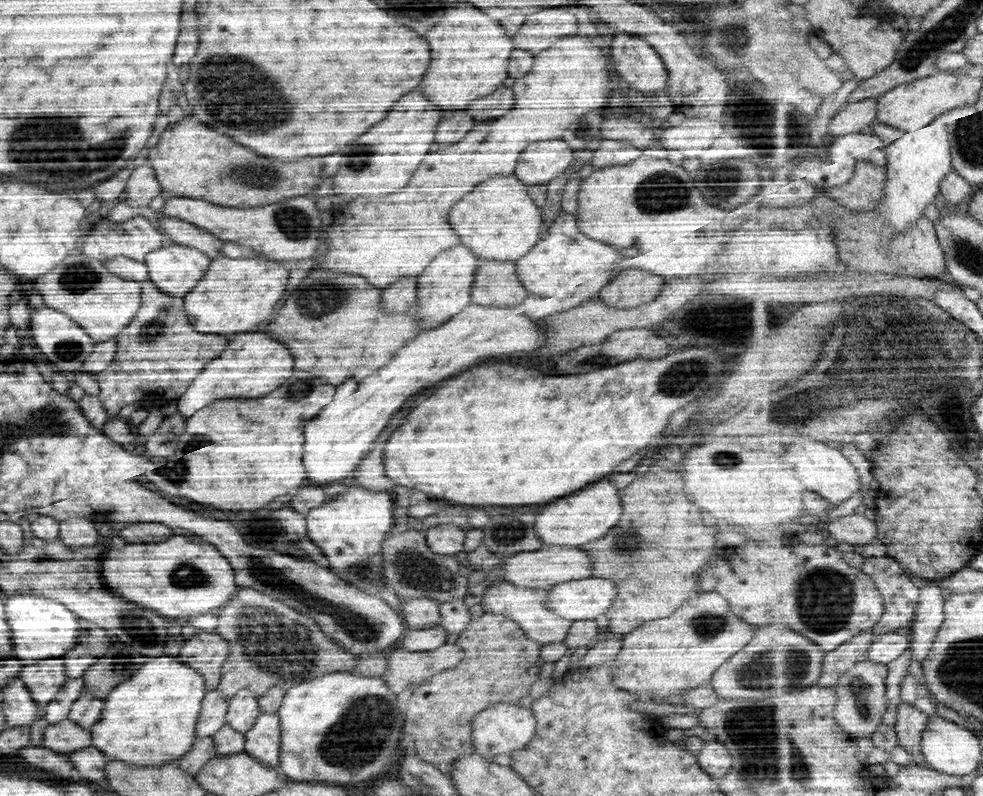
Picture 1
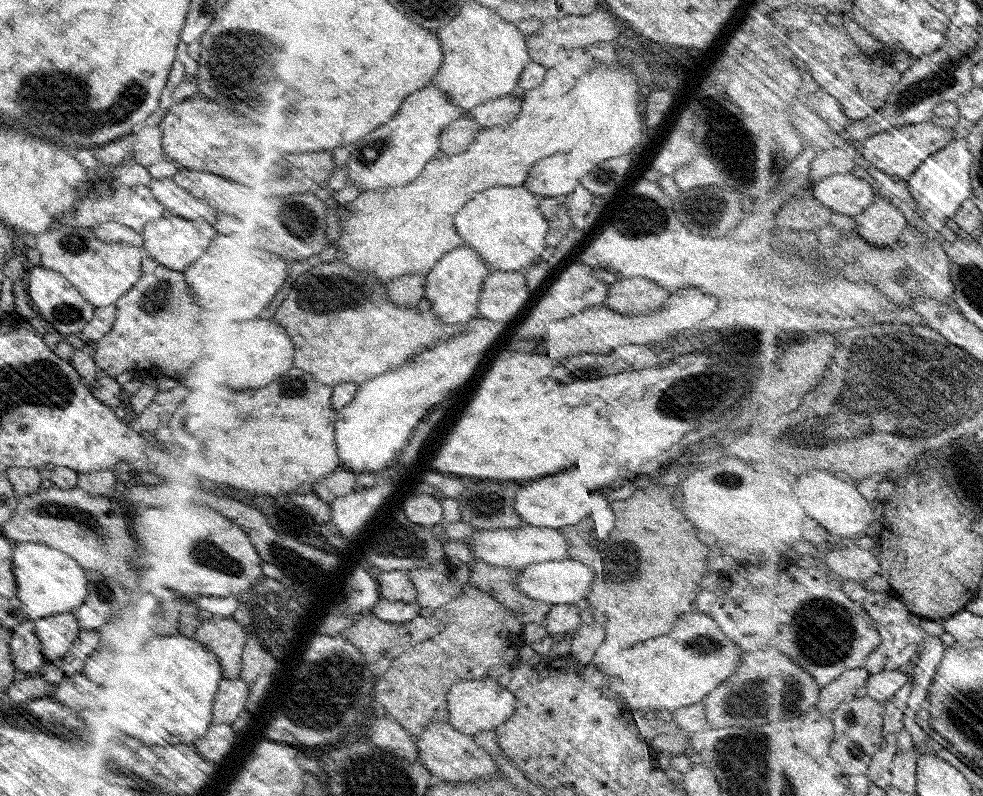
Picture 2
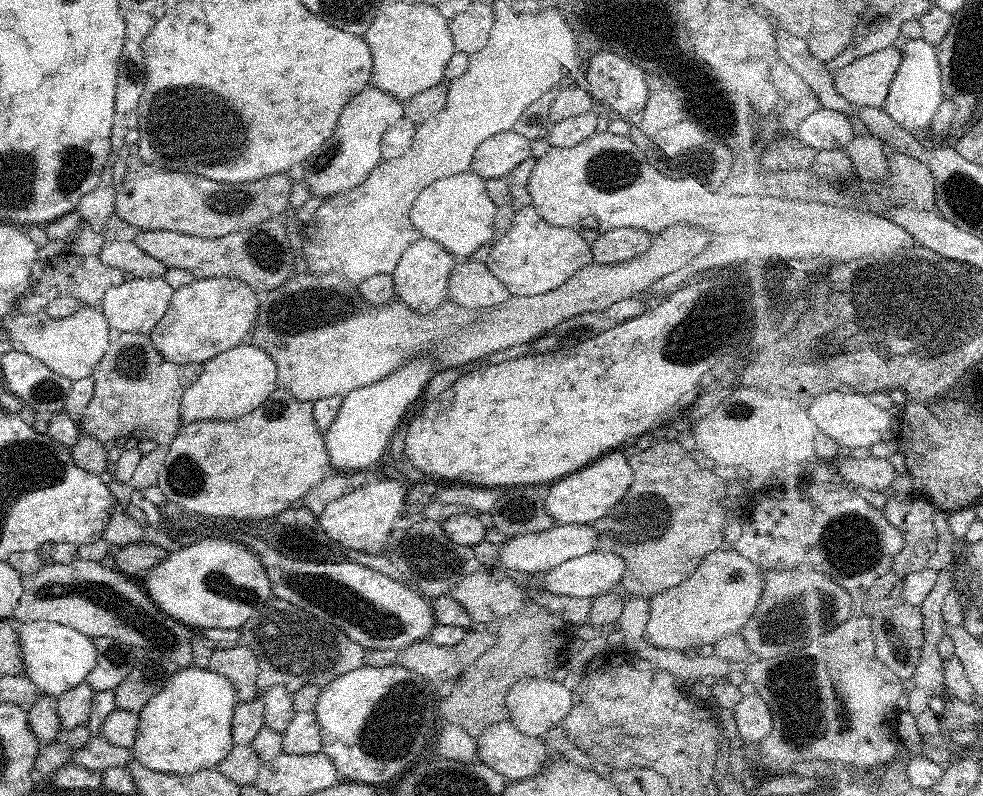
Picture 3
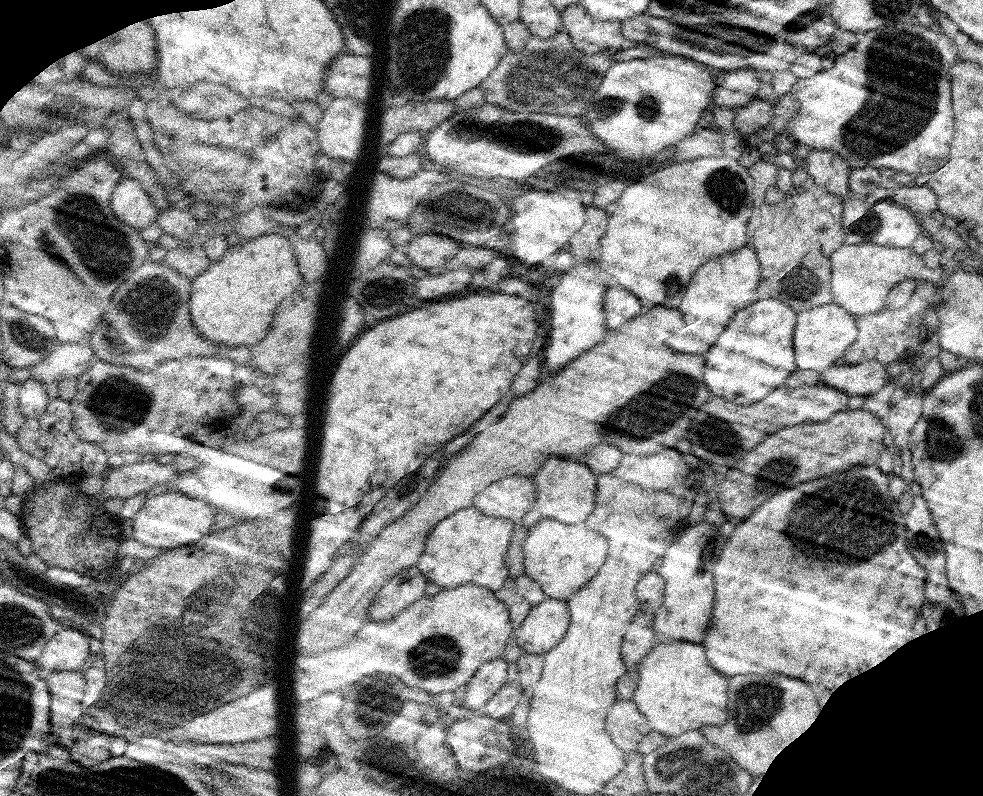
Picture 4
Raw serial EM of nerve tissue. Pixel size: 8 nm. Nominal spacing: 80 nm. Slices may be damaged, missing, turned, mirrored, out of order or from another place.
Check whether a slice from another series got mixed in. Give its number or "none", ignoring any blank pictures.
none

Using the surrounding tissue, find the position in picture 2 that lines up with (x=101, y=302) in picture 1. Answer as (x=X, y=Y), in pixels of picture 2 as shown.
(x=100, y=269)

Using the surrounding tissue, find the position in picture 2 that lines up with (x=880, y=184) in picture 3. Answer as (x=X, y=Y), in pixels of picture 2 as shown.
(x=893, y=257)

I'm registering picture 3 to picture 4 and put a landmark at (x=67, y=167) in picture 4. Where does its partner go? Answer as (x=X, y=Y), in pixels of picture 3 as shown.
(x=792, y=779)

